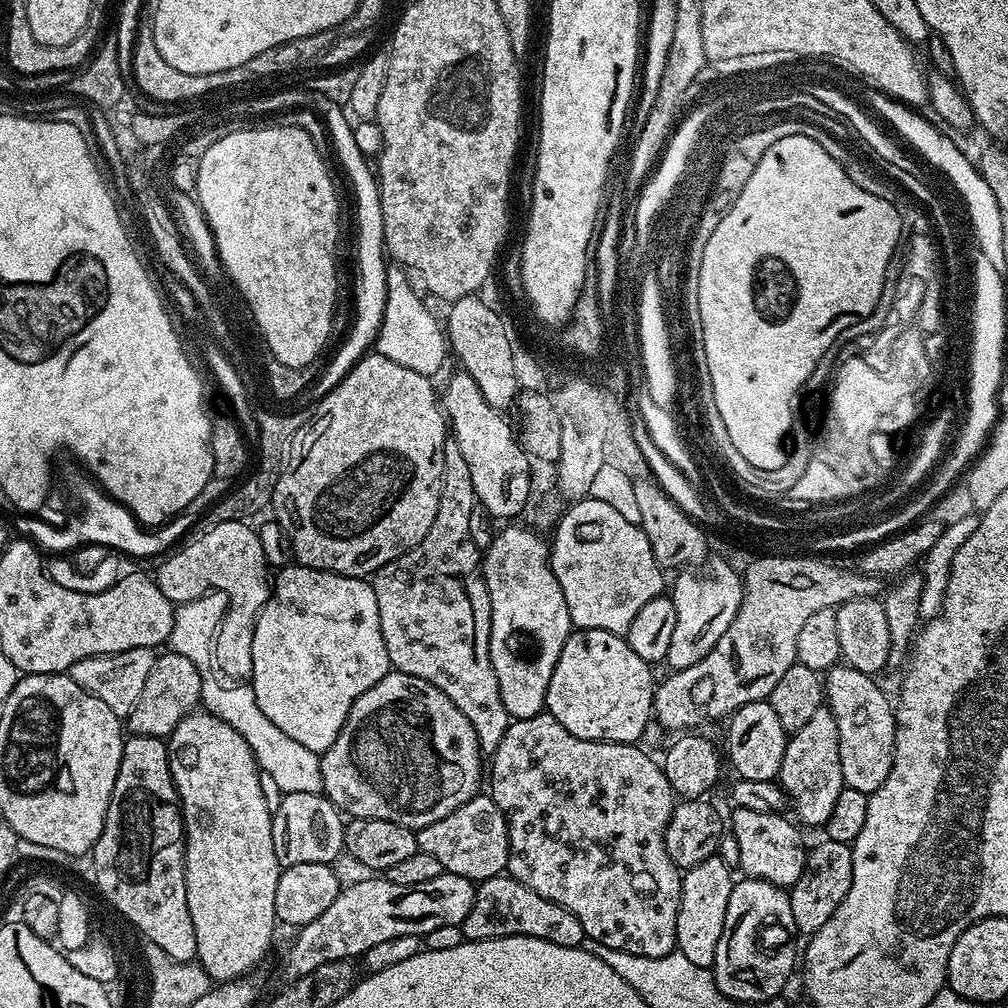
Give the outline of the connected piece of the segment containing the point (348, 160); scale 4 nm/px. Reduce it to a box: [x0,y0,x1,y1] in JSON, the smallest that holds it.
[295,97,386,410]

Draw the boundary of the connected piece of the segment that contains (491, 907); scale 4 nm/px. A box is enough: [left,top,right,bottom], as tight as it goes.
[462,874,586,948]

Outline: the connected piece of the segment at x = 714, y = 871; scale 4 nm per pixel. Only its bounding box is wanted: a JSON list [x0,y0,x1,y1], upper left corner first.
[675,856,734,969]

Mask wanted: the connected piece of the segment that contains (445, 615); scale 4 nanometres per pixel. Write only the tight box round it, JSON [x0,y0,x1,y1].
[370,442,510,754]

